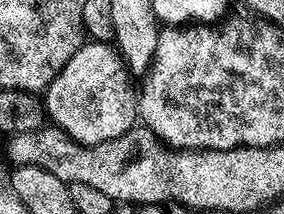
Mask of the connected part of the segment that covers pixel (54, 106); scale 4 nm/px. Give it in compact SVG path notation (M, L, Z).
M86 42L48 83L42 99L46 116L79 144L110 142L138 124L138 92L119 51L108 42Z

